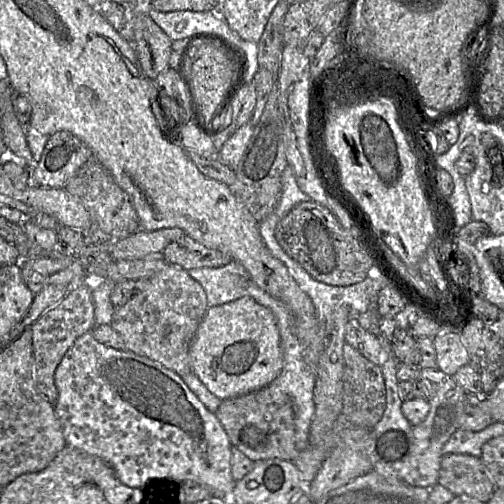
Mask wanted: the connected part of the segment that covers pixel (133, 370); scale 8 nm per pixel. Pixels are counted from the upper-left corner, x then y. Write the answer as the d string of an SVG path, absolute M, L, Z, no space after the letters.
M91 330L83 335L81 335L74 342L74 344L71 346L71 348L66 352L66 354L63 356L61 362L59 363L59 365L57 366L56 371L55 371L55 385L58 390L58 399L54 405L54 411L59 420L59 423L61 425L61 429L62 429L65 441L67 443L67 446L71 446L71 447L77 448L79 450L83 450L88 454L95 455L95 456L103 459L104 461L106 461L108 464L110 464L113 467L117 477L123 484L125 484L129 487L132 487L132 488L139 488L139 489L142 488L142 490L144 489L143 491L162 489L164 487L174 486L174 485L163 485L163 480L160 480L160 476L165 476L165 480L168 480L168 483L182 483L183 481L195 481L195 482L206 485L208 488L210 488L213 491L214 495L217 495L217 496L220 496L223 498L228 498L230 496L230 494L233 490L233 487L235 485L235 480L232 476L232 471L231 471L232 444L229 440L229 437L228 437L226 431L224 430L223 426L221 425L220 421L216 417L215 413L209 411L206 408L206 406L199 400L199 398L191 391L191 389L185 383L183 378L179 374L177 374L175 371L166 368L165 366L163 366L161 363L159 363L157 361L149 359L145 356L138 355L136 353L133 353L132 351L129 351L126 349L118 350L118 349L114 349L112 347L107 347L107 346L103 345L102 343L98 342L94 338L93 332Z

